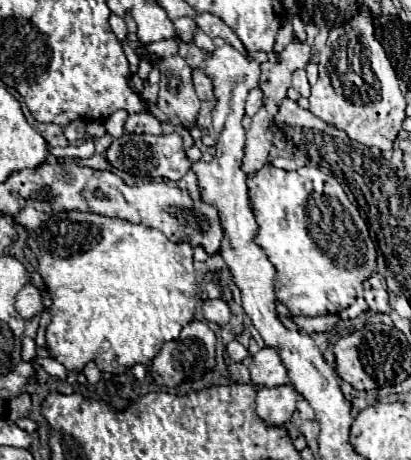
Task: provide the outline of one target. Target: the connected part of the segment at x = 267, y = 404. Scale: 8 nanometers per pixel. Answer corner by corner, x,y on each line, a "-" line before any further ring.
291,384
257,390
257,416
269,426
283,426
291,420
297,404
297,392

